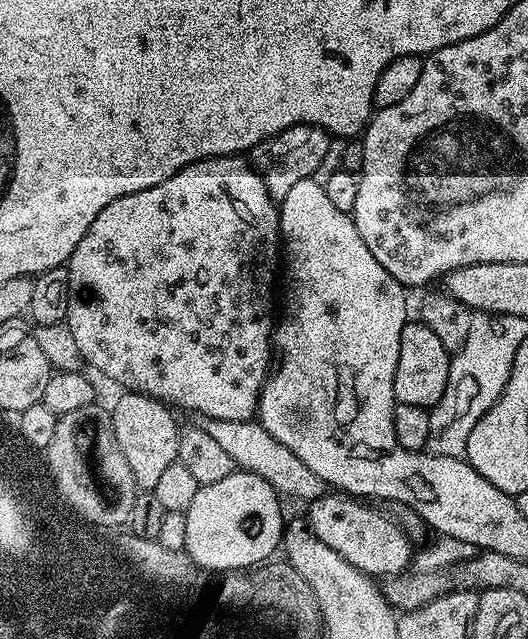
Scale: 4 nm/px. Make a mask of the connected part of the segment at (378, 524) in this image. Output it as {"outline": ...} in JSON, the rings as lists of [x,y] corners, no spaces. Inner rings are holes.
{"outline":[[[338,491],[331,492],[309,502],[308,528],[320,539],[320,543],[328,543],[328,547],[332,547],[336,555],[348,559],[348,563],[352,563],[352,567],[356,567],[361,573],[375,579],[389,579],[407,572],[411,568],[410,538],[393,516],[385,517],[380,510],[373,509],[370,505],[373,504]]]}

